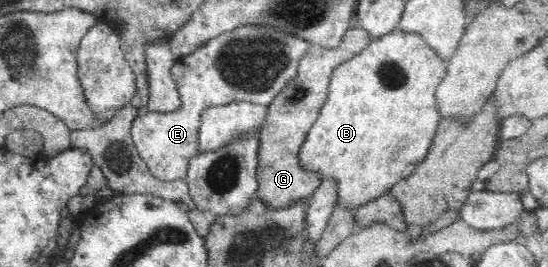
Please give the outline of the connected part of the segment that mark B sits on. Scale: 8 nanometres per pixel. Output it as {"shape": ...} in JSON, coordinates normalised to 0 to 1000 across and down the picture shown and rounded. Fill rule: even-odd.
{"shape":[[[723,105],[712,116],[708,131],[697,131],[692,146],[679,150],[664,191],[648,206],[642,221],[631,225],[606,270],[597,375],[591,382],[573,472],[566,479],[562,506],[558,506],[558,528],[555,528],[547,558],[547,622],[562,640],[580,648],[588,674],[615,670],[619,742],[615,768],[620,775],[650,787],[664,760],[690,745],[692,734],[697,734],[704,715],[719,700],[723,685],[752,655],[757,629],[777,592],[805,461],[805,431],[799,423],[799,408],[796,408],[796,356],[792,356],[792,341],[796,341],[803,296],[814,281],[814,270],[816,225],[807,221],[766,131],[734,124],[732,109]]]}

